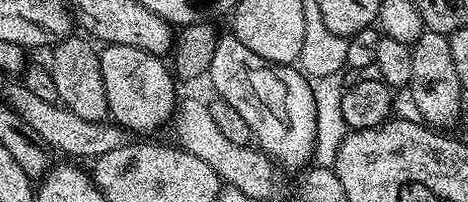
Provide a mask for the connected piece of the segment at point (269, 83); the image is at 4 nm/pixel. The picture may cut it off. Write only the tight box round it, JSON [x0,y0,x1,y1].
[209,36,317,170]

